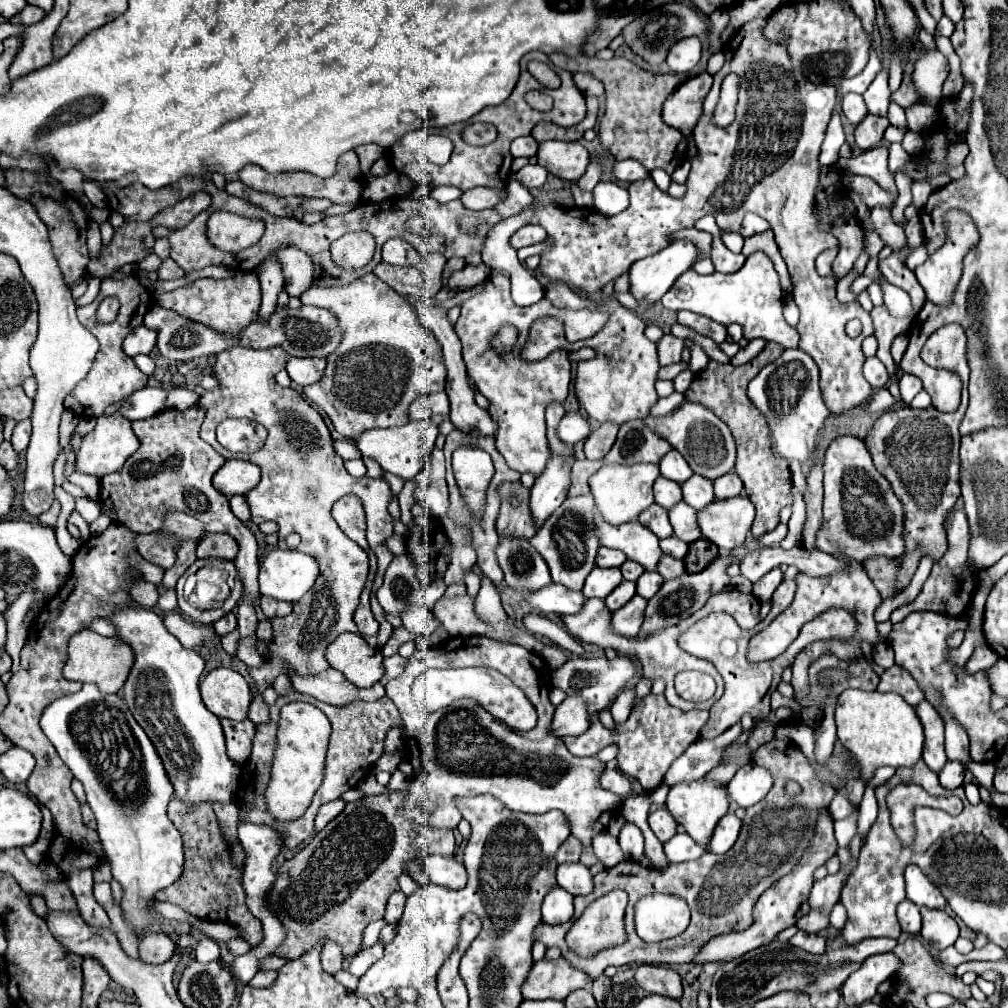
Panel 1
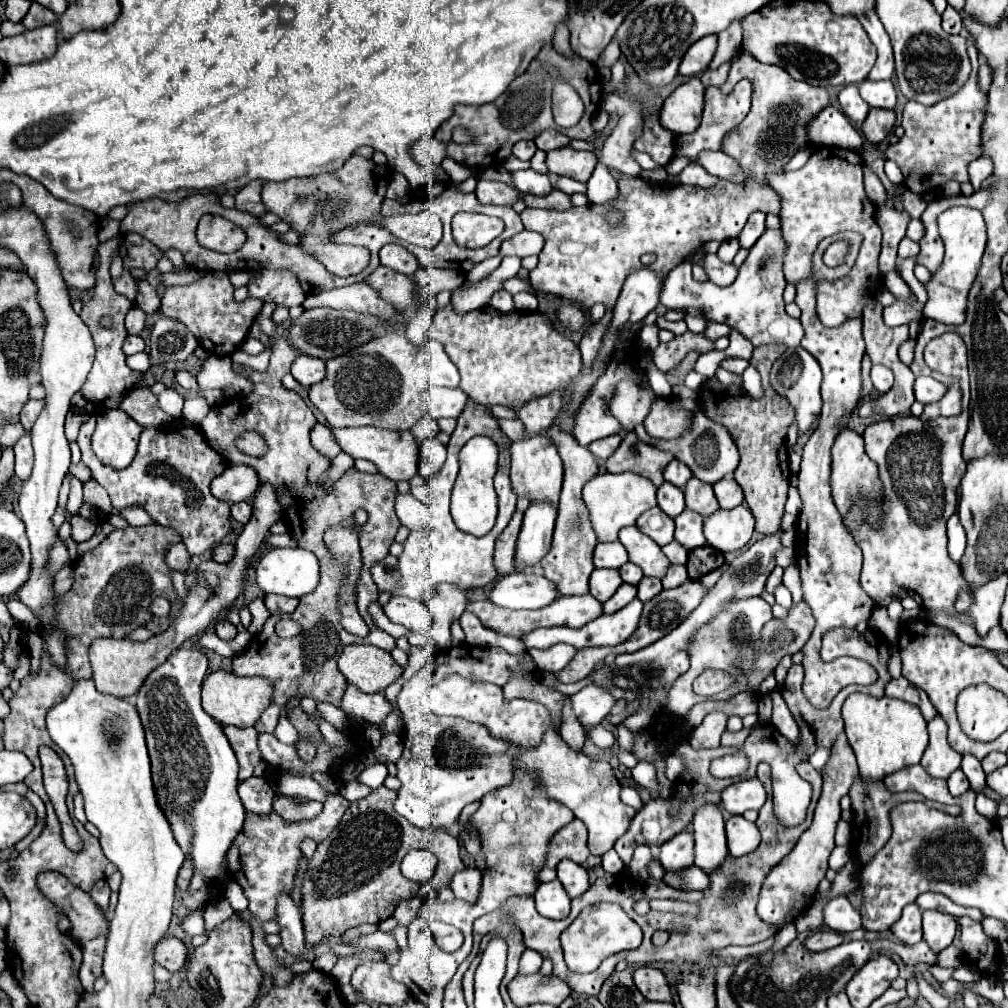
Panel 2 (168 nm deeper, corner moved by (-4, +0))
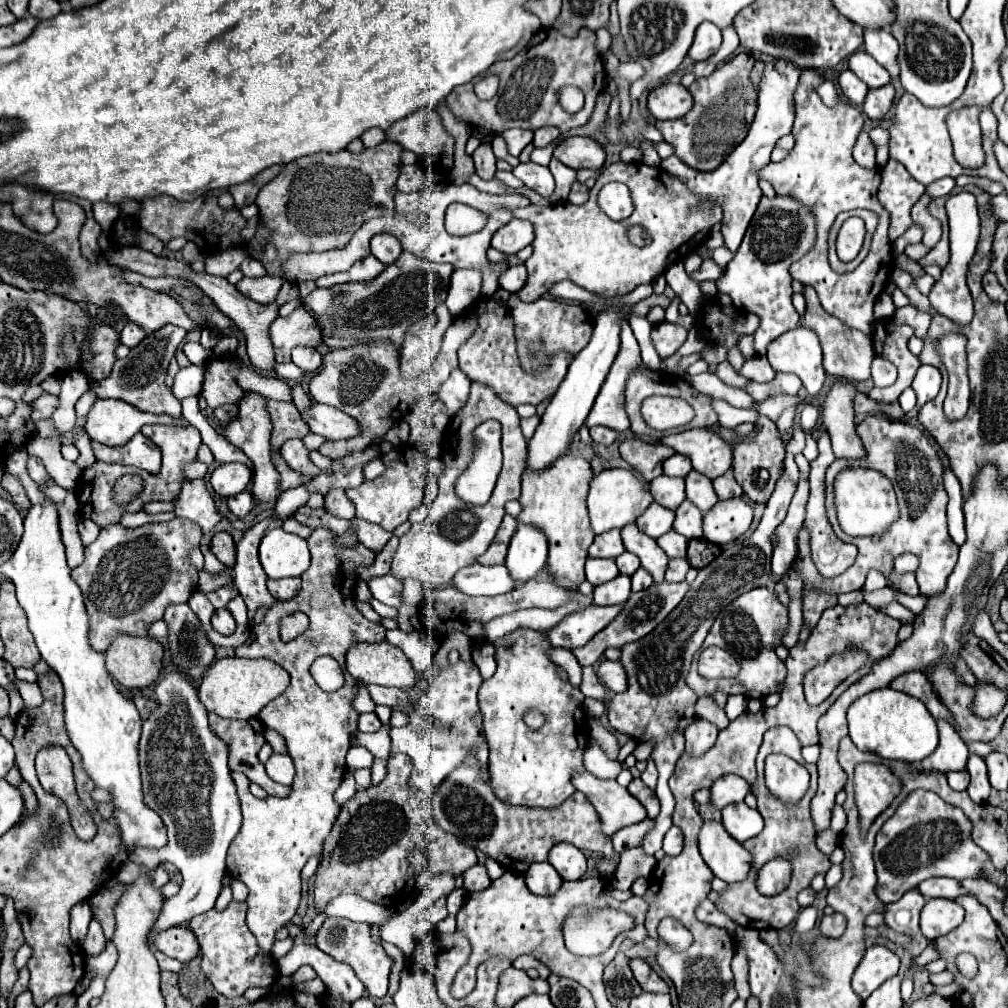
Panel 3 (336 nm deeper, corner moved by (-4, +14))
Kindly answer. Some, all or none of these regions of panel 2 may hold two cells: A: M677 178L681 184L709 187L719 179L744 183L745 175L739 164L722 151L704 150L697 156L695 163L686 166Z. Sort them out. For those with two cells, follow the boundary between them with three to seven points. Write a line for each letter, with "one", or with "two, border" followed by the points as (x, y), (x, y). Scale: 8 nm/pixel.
A: two, border (695, 163), (699, 163), (718, 179)

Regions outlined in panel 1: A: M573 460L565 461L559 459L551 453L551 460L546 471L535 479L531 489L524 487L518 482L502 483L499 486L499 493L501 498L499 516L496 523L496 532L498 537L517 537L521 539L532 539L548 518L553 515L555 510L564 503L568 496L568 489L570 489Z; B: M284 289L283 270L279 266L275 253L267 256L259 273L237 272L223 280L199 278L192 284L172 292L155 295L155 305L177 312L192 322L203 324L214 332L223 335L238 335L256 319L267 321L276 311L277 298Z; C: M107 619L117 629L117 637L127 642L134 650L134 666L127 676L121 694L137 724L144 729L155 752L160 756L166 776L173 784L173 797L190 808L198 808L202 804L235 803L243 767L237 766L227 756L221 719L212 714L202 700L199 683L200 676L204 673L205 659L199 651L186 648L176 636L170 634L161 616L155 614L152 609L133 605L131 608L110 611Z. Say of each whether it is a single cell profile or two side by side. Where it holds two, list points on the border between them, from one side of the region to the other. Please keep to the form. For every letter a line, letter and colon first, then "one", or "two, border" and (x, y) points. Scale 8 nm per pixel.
A: two, border (530, 489), (528, 506), (533, 526), (536, 529)
B: two, border (258, 274), (256, 276), (260, 287), (258, 318)
C: one

